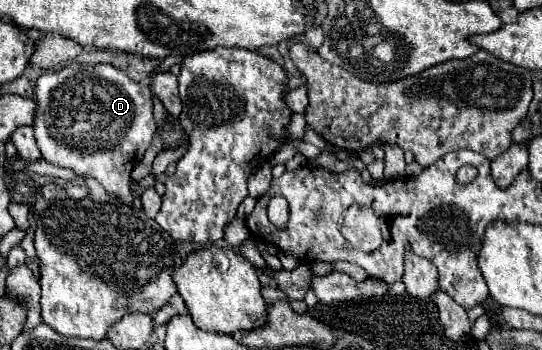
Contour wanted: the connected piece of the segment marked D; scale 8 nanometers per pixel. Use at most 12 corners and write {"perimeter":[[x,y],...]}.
{"perimeter":[[72,62],[34,86],[48,164],[126,204],[154,136],[152,92]]}

